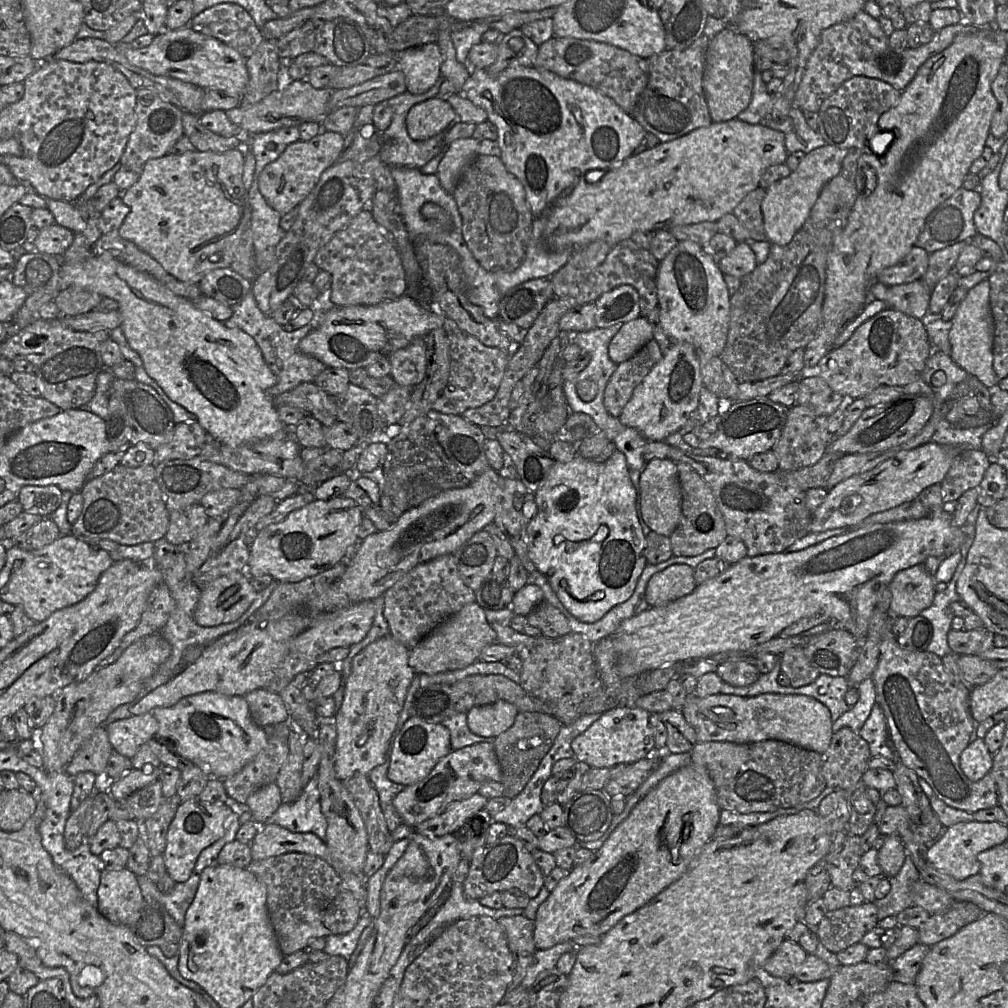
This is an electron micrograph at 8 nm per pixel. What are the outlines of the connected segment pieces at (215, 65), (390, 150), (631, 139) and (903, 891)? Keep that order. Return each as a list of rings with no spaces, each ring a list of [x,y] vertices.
[[[189,25],[175,30],[165,29],[155,36],[149,46],[144,48],[136,49],[123,42],[113,45],[118,47],[132,65],[142,68],[153,75],[175,78],[203,89],[221,90],[229,96],[241,98],[249,81],[246,66],[247,58],[222,41],[194,31]]]
[[[441,75],[437,79],[435,84],[422,94],[414,95],[406,90],[405,92],[391,97],[386,101],[386,103],[392,109],[393,114],[391,124],[381,133],[382,147],[378,155],[380,155],[381,161],[386,163],[389,167],[406,167],[412,169],[420,169],[430,160],[432,160],[437,154],[446,149],[444,137],[447,131],[454,125],[454,122],[436,136],[424,141],[415,141],[411,139],[406,129],[406,117],[409,110],[415,104],[425,101],[431,97],[435,97],[438,94],[439,88],[444,79],[445,78]]]
[[[535,66],[509,67],[496,76],[489,75],[486,69],[471,68],[461,93],[483,108],[487,112],[488,120],[496,126],[500,158],[507,170],[521,182],[533,217],[540,215],[555,198],[566,193],[568,188],[575,184],[582,187],[579,178],[582,177],[585,181],[589,170],[606,171],[620,166],[647,134],[609,96],[588,85]]]
[[[911,857],[905,858],[900,871],[888,878],[891,885],[889,893],[882,899],[875,900],[878,909],[878,921],[887,916],[897,916],[906,908],[912,907],[911,888],[920,879],[920,873]]]

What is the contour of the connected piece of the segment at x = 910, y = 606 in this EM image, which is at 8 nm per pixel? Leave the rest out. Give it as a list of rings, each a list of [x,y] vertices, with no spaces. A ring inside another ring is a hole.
[[[924,563],[898,572],[888,585],[891,592],[888,613],[897,618],[920,616],[933,603],[936,583]]]

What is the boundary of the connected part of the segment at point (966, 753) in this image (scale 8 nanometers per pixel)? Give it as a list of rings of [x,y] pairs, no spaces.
[[[983,739],[971,742],[960,755],[960,767],[966,777],[973,781],[983,779],[992,770],[993,756]]]

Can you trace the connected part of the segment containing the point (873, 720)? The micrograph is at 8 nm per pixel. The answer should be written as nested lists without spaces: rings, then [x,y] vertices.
[[[874,704],[861,728],[854,733],[867,742],[871,757],[885,757],[893,761],[893,753],[887,746],[884,714],[879,704]]]

